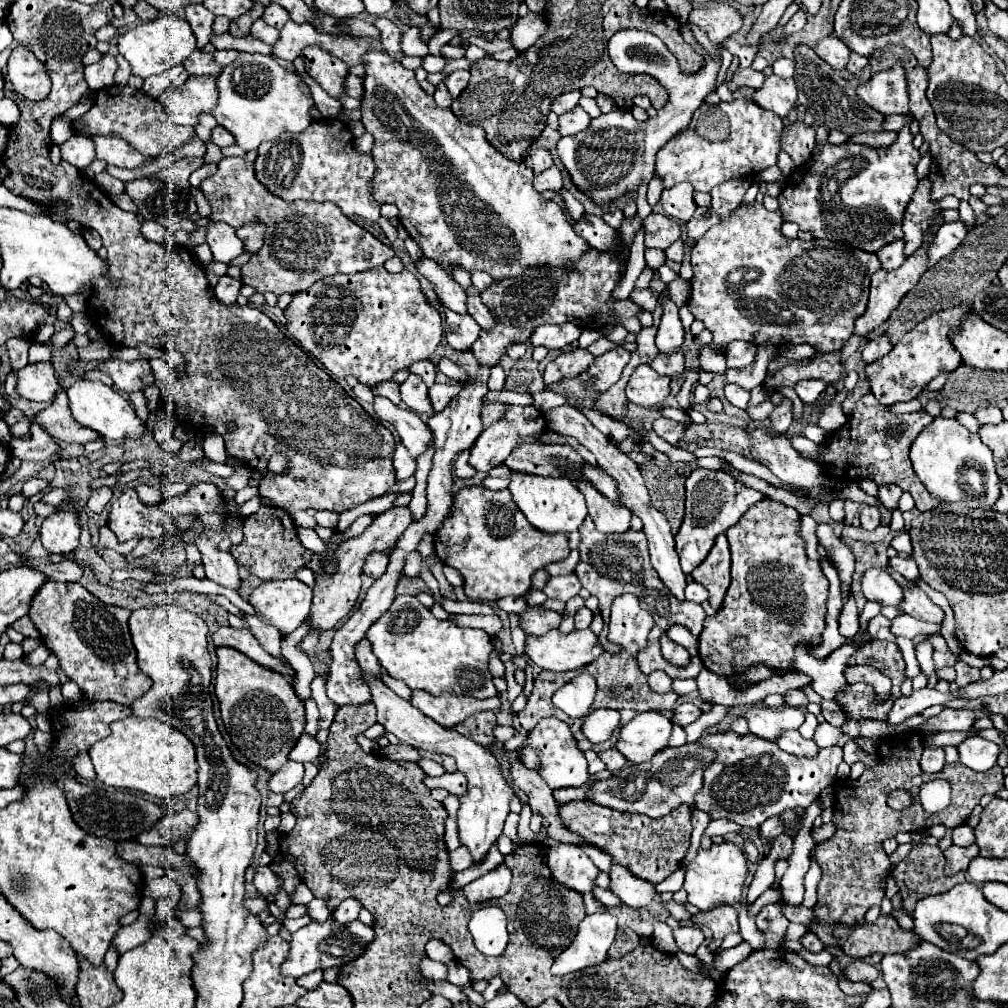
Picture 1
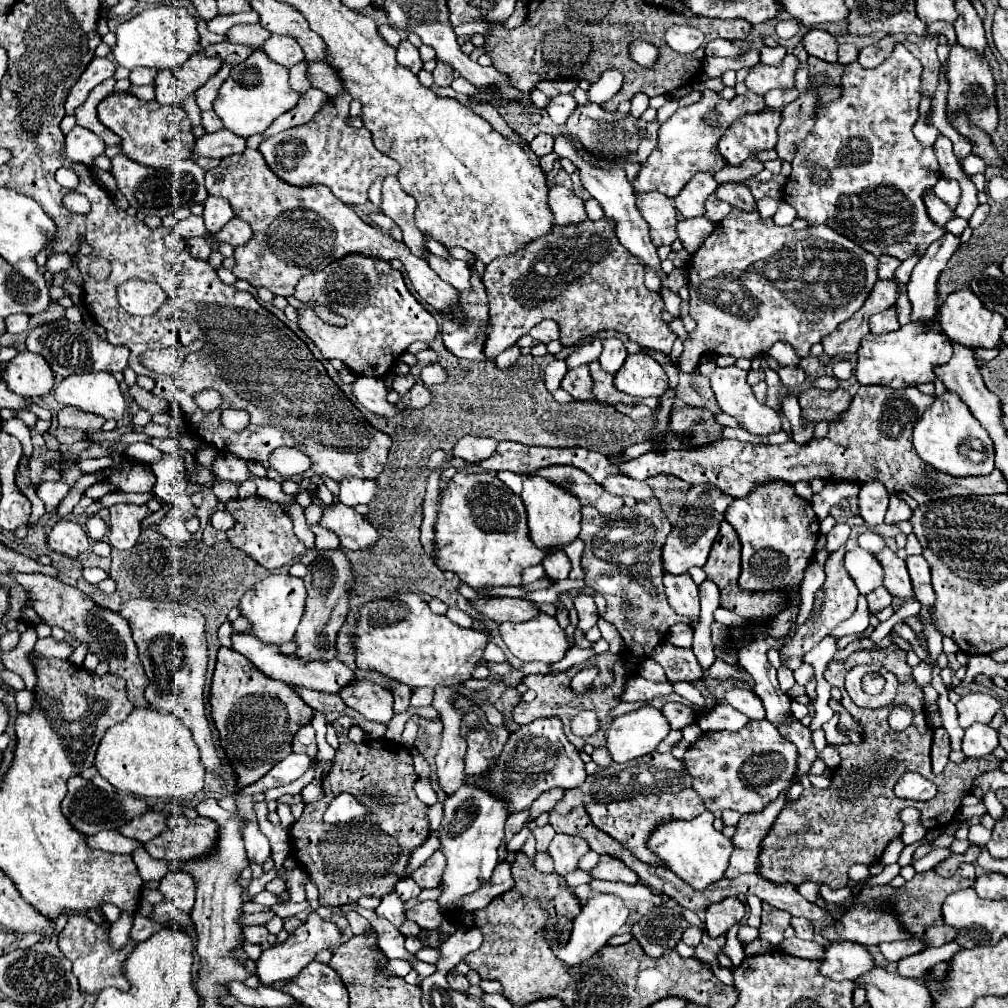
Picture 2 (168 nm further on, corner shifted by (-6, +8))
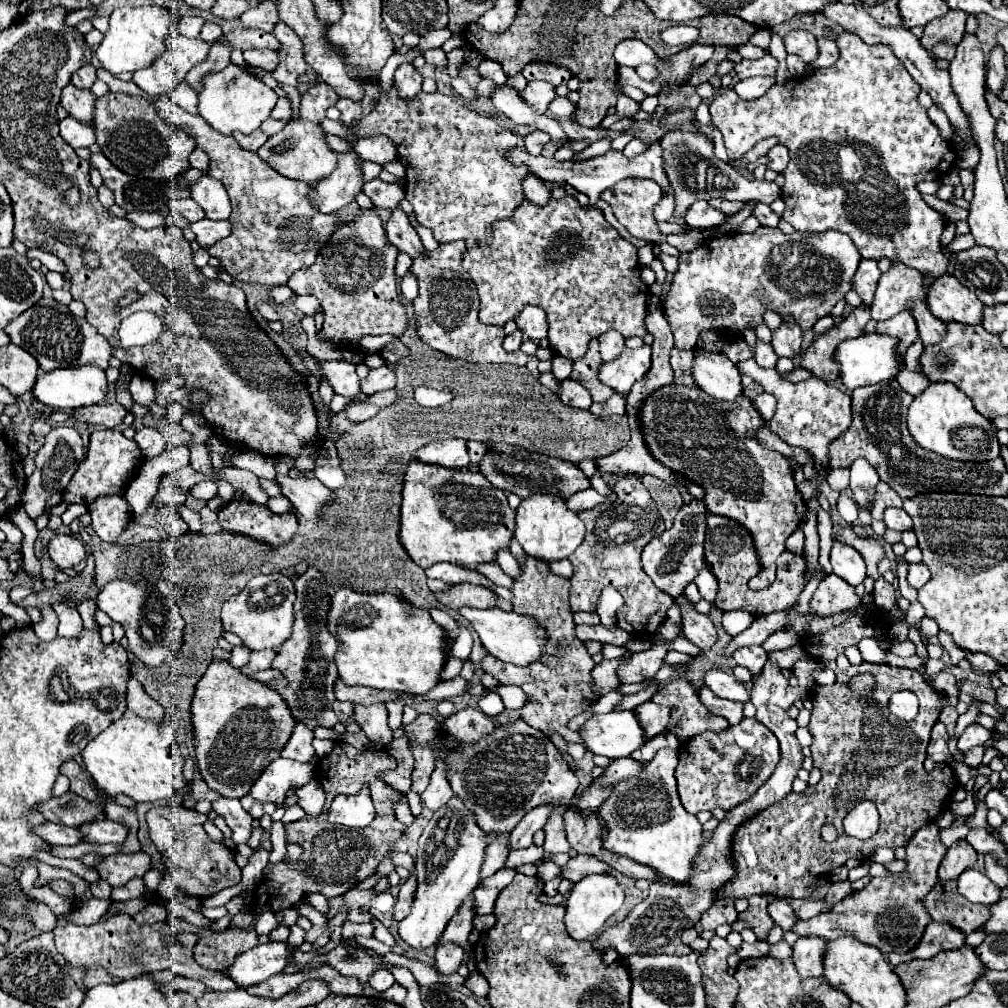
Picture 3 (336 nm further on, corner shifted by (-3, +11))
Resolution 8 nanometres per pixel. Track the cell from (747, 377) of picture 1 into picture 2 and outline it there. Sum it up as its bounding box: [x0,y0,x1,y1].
[711,365,781,437]

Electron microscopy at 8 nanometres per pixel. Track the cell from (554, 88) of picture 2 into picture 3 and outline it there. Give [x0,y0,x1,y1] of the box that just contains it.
[522,62,572,86]

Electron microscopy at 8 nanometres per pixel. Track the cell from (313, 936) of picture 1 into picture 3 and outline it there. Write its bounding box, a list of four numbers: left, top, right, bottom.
[226,942,292,988]

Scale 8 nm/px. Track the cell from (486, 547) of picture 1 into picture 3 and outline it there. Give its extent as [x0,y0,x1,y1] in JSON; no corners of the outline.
[400,462,516,570]

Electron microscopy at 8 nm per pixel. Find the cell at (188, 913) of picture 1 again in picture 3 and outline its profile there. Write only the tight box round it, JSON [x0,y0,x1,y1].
[142,868,162,890]

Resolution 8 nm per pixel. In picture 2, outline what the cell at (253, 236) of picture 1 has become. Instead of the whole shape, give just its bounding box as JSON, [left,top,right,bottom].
[215,217,251,247]

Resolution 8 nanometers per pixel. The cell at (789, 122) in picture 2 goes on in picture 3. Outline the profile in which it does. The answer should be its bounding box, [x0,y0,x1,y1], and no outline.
[766,144,788,172]

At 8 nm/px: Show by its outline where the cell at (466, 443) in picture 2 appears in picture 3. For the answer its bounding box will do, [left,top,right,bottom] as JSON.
[414,438,468,468]

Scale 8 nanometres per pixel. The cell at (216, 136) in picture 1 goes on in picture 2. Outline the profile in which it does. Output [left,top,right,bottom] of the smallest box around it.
[201,111,223,131]

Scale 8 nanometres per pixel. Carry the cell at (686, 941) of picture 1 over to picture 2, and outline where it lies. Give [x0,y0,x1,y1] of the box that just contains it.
[683,927,703,947]

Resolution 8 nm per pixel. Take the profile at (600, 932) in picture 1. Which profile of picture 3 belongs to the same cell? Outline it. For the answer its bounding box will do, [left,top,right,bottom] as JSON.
[564,874,624,940]

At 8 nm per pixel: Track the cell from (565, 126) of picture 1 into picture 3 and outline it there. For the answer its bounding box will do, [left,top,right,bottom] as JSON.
[518,80,556,114]

